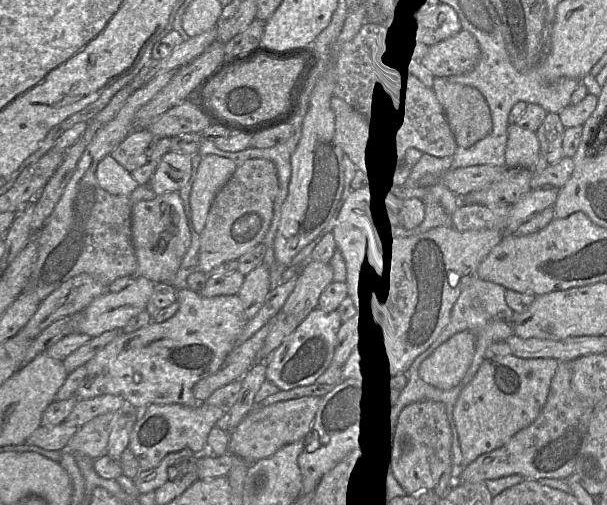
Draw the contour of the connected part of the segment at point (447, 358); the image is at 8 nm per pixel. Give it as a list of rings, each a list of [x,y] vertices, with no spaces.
[[[467,330],[456,333],[422,361],[419,376],[434,387],[451,389],[462,381],[475,351],[473,333]]]

